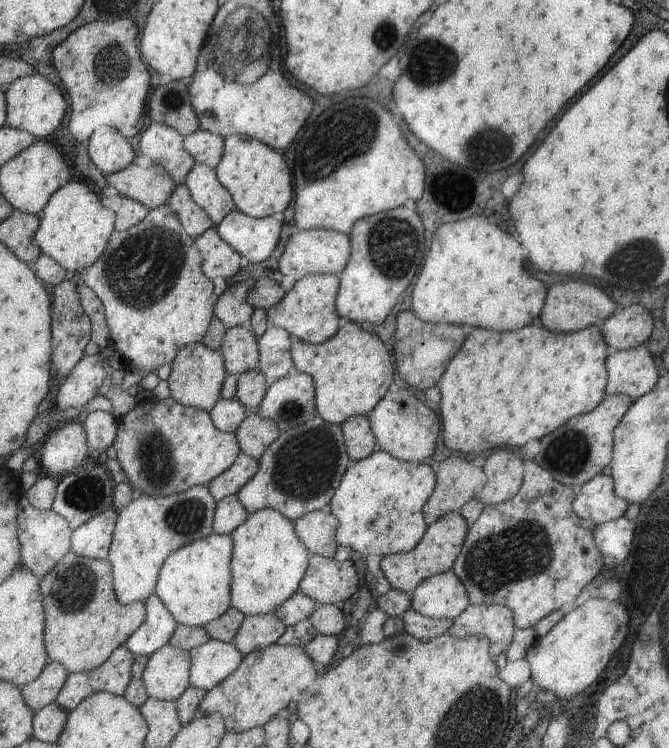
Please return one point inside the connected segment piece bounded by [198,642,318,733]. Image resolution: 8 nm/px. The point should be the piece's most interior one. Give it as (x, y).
(261, 686)

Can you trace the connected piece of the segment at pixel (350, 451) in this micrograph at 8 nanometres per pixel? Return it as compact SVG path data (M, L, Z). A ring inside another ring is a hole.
M366 415L350 416L341 424L340 429L346 453L353 461L368 457L377 450L376 442Z

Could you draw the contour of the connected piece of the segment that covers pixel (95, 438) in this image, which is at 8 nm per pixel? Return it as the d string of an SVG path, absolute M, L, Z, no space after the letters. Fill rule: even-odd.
M91 411L83 419L82 425L86 441L93 450L103 452L113 442L116 435L117 418L105 411Z

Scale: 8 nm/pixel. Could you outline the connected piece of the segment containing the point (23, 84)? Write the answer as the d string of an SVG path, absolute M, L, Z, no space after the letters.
M36 72L11 81L4 95L6 124L11 128L30 132L37 139L45 138L61 124L65 108L67 108L67 104L57 87Z

